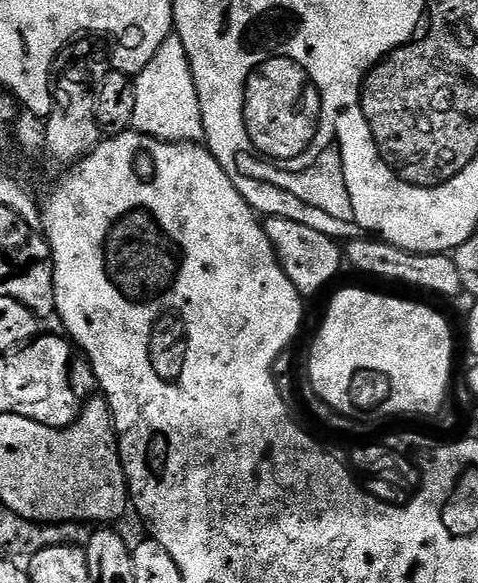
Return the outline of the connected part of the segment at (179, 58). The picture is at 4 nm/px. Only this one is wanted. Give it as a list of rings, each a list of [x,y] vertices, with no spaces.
[[[173,34],[165,38],[157,54],[153,54],[149,66],[145,66],[134,81],[137,94],[131,123],[134,131],[158,140],[174,140],[177,144],[194,144],[204,139],[201,102],[197,98],[189,54],[185,54],[185,46],[181,46],[179,36]]]

